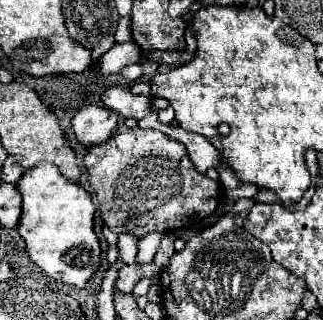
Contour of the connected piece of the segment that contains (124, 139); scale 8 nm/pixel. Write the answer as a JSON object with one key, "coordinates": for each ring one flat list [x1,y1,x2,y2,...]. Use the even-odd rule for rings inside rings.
{"coordinates":[[119,123,105,145,95,145,87,151,83,163,105,227,129,233,135,239,153,231,187,229,209,217,223,197,213,179,195,171,183,143,153,129,129,129],[161,145,167,149,161,149]]}

